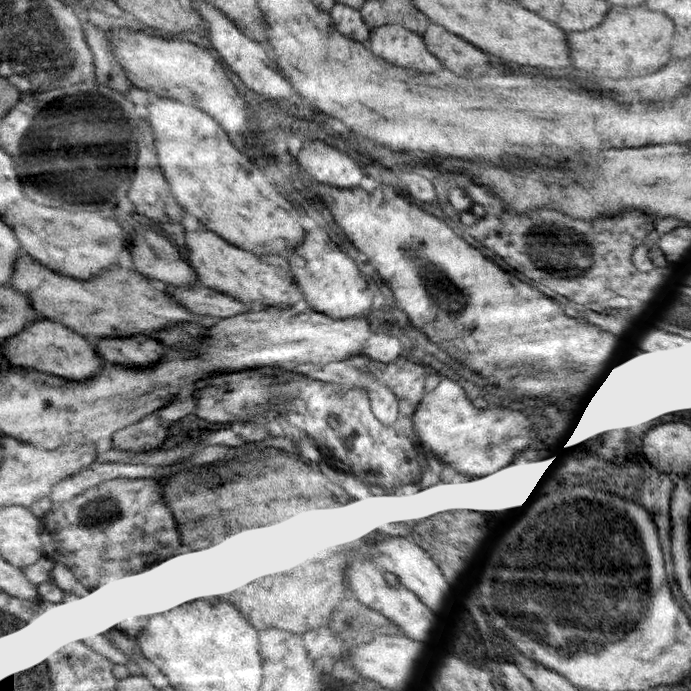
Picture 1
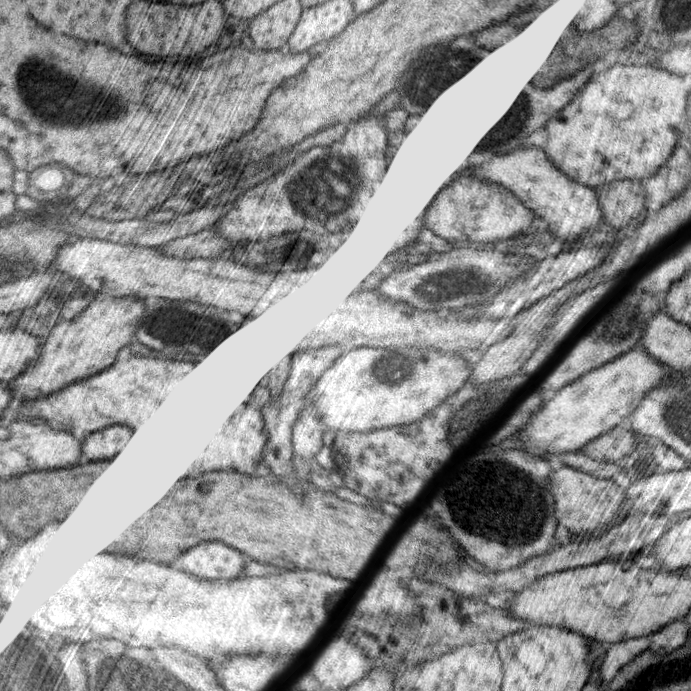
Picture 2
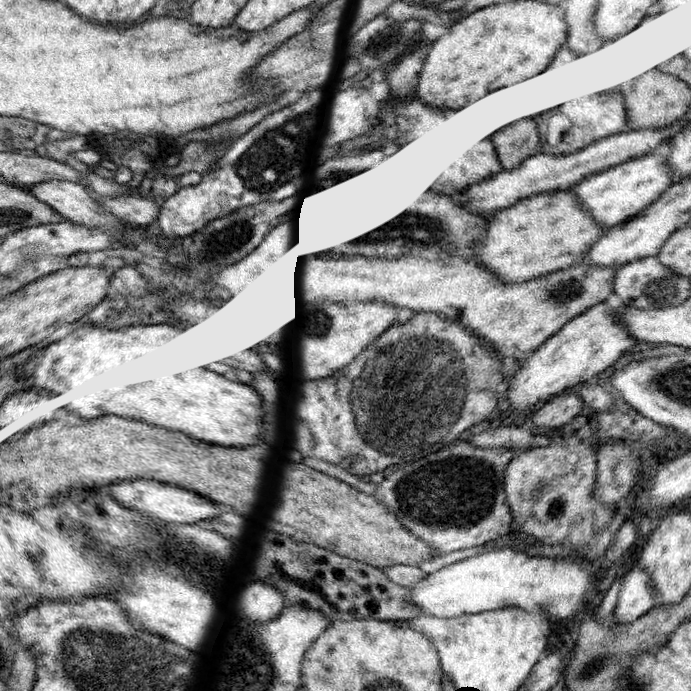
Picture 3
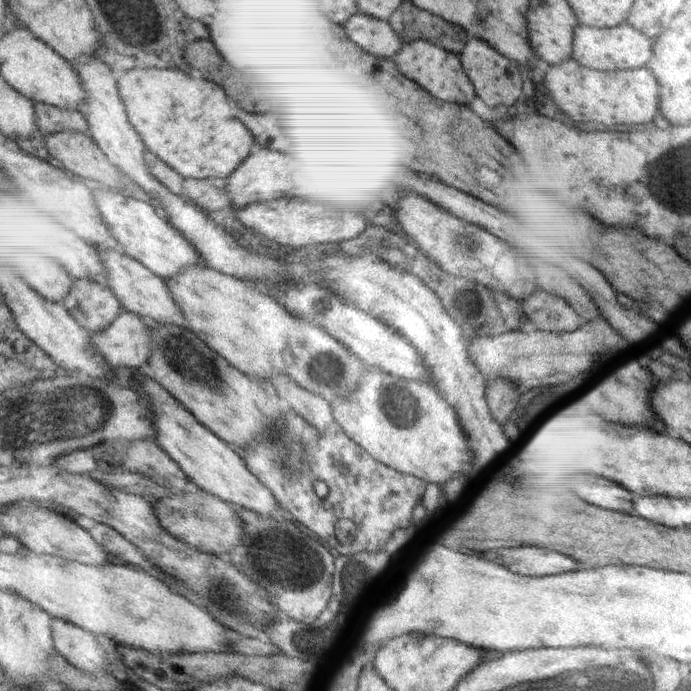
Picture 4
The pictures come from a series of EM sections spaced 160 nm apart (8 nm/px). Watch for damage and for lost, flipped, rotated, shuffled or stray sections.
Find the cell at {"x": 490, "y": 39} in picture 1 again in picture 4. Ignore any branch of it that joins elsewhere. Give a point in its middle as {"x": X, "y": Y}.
{"x": 496, "y": 15}

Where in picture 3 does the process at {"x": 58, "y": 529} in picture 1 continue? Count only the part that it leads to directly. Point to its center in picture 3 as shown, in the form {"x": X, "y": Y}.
{"x": 554, "y": 492}

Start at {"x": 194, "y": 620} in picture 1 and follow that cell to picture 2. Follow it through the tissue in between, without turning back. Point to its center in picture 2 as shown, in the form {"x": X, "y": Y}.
{"x": 540, "y": 674}

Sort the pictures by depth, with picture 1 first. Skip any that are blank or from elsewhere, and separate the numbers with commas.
1, 3, 2, 4

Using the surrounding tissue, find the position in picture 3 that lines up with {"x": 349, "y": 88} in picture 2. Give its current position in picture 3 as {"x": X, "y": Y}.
{"x": 318, "y": 68}

